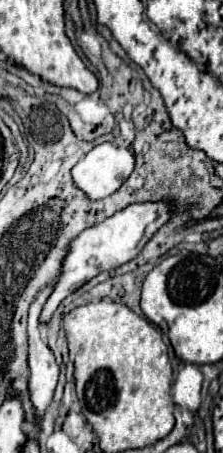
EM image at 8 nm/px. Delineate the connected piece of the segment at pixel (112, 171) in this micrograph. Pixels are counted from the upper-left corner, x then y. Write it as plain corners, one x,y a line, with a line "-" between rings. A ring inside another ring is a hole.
113,143
93,147
75,167
73,181
89,199
105,199
113,195
133,173
135,153

